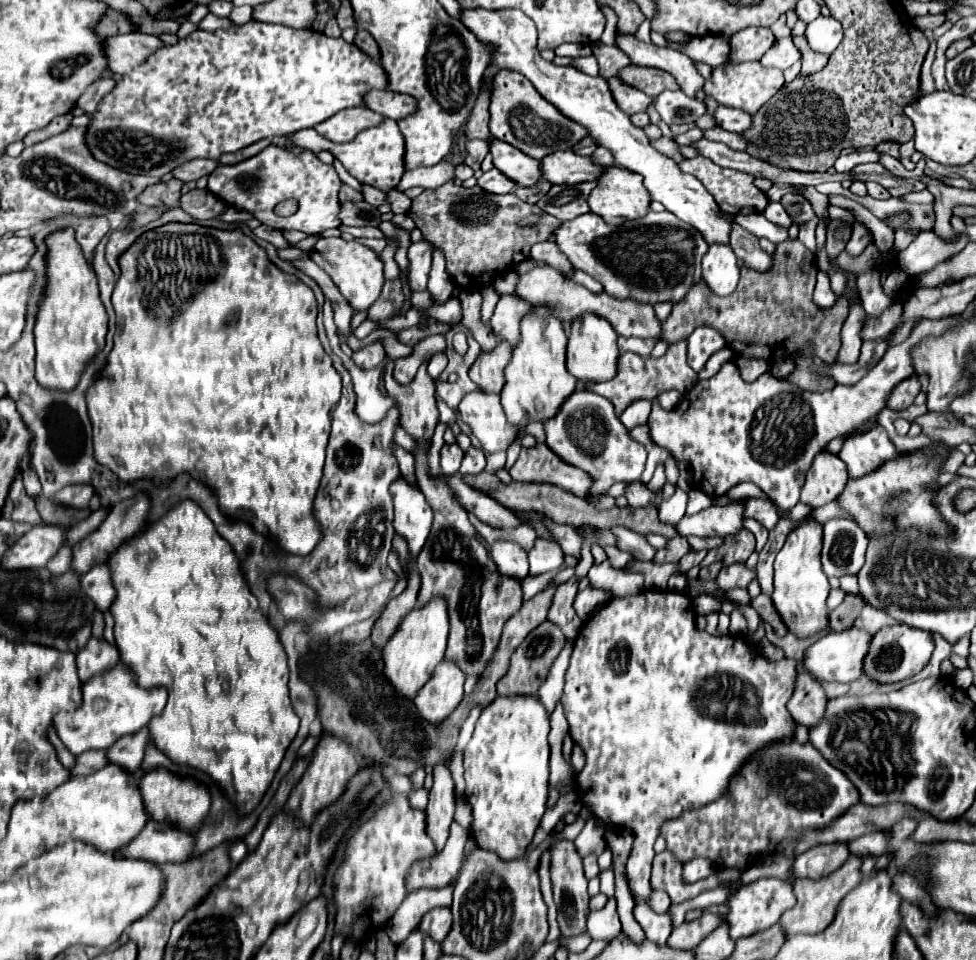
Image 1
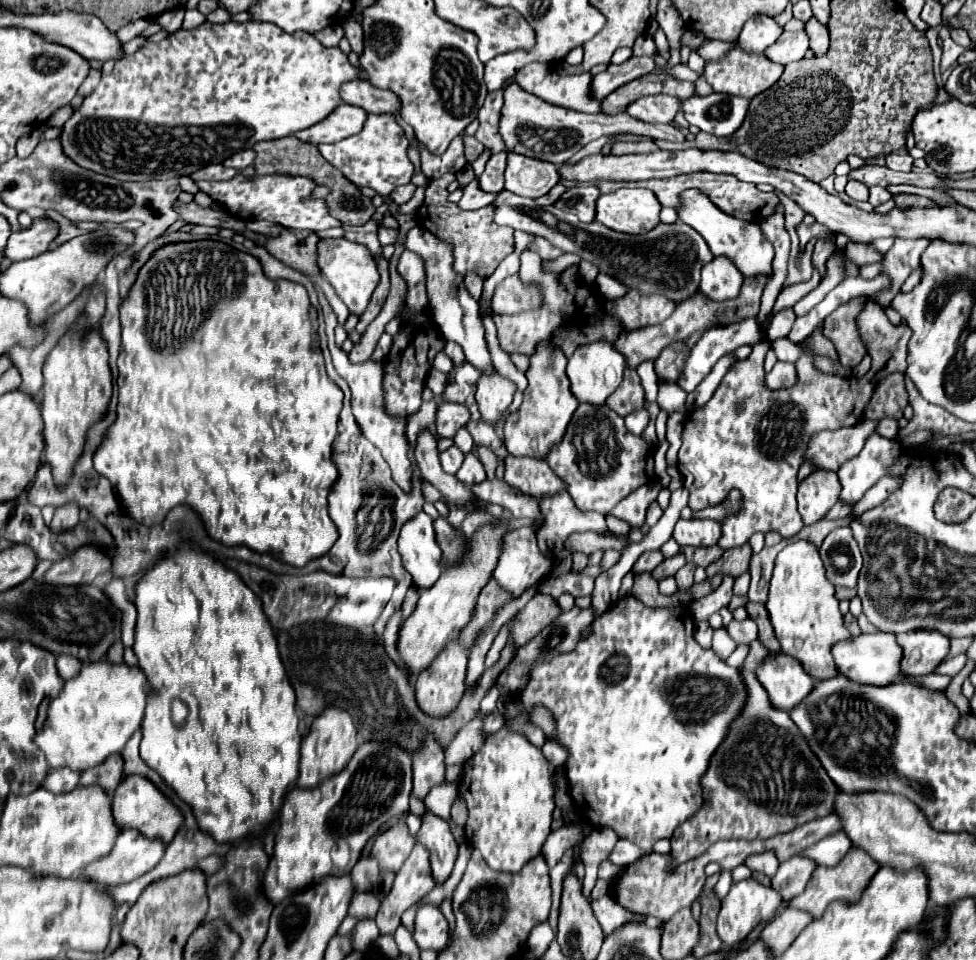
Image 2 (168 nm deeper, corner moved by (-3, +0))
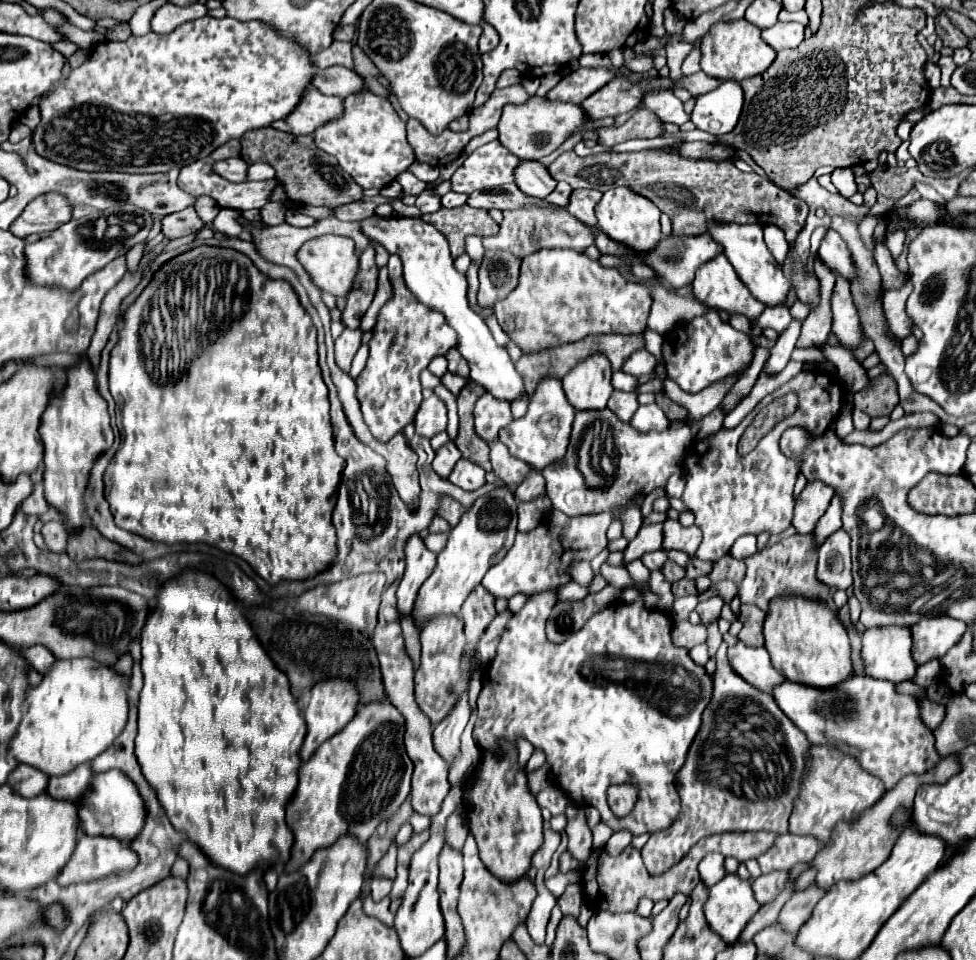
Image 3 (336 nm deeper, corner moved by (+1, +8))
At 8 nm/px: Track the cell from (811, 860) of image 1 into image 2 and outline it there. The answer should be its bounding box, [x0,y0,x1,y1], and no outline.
[773,856,817,900]

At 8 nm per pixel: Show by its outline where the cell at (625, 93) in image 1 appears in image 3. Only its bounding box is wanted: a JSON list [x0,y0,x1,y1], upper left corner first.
[645,90,689,126]

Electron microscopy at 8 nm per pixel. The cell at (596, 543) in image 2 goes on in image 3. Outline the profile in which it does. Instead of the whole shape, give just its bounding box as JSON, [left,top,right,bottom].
[541,410,691,540]

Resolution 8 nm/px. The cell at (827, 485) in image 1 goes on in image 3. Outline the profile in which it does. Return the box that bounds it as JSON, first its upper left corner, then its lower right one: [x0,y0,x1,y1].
[793,482,833,534]

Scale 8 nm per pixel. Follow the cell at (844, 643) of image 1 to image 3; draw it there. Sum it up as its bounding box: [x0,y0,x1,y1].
[863,626,917,682]

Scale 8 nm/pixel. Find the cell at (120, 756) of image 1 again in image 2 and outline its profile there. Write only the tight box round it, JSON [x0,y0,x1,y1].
[95,754,123,794]

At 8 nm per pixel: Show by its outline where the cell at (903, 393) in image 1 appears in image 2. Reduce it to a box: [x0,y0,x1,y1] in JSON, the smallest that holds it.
[865,372,909,420]

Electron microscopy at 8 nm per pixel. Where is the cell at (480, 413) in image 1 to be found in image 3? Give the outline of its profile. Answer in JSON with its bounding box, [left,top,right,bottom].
[413,396,447,438]

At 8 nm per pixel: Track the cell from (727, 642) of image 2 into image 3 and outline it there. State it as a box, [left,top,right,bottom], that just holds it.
[641,644,811,874]

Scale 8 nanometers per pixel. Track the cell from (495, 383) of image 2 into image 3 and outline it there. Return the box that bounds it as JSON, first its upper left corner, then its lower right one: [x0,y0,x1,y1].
[475,392,513,442]

